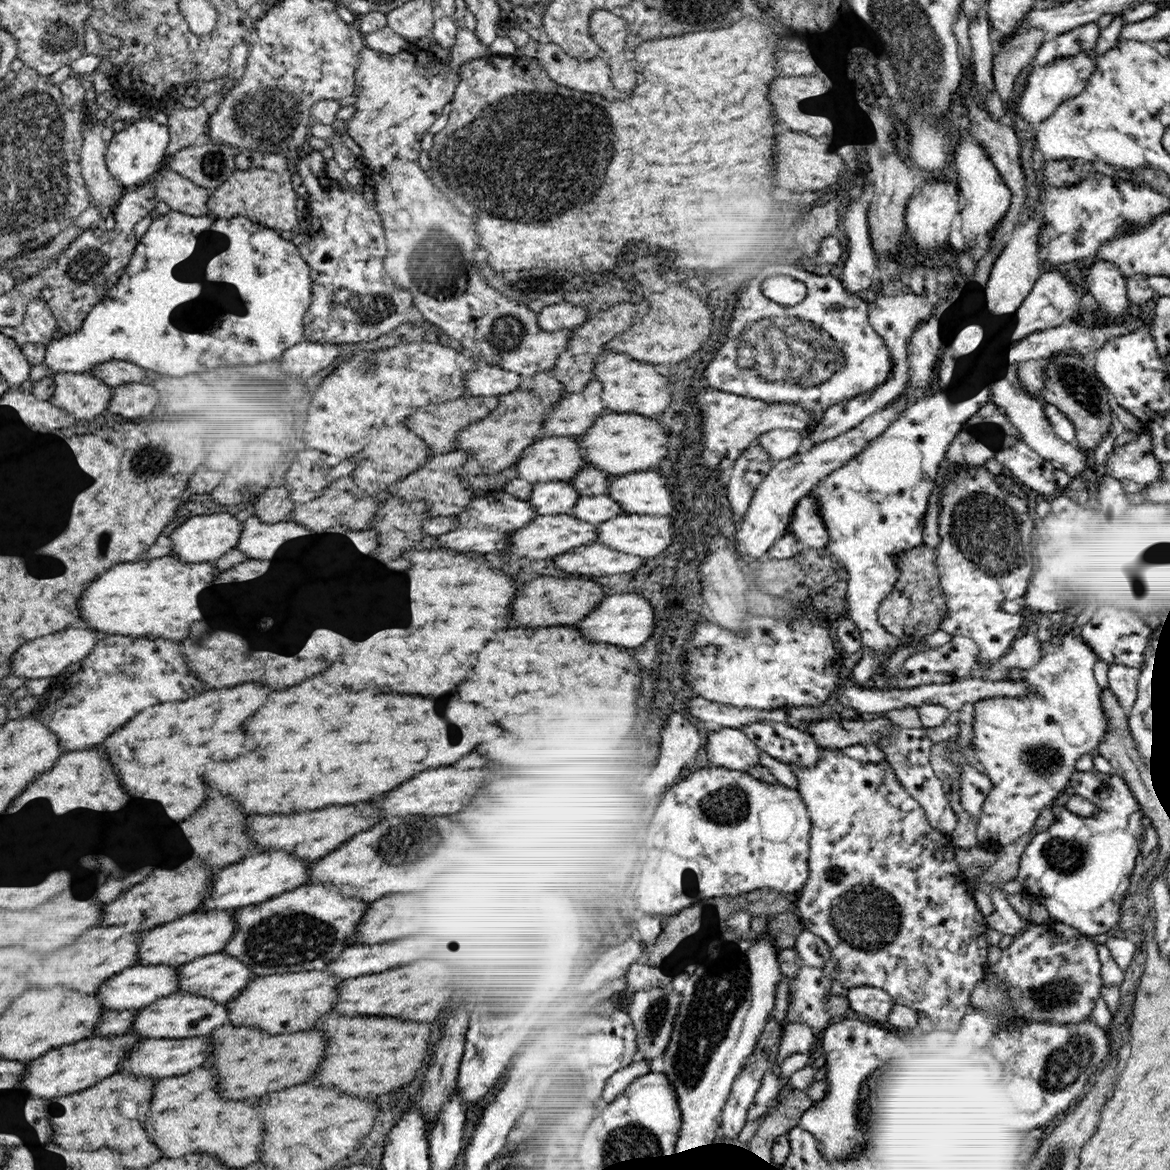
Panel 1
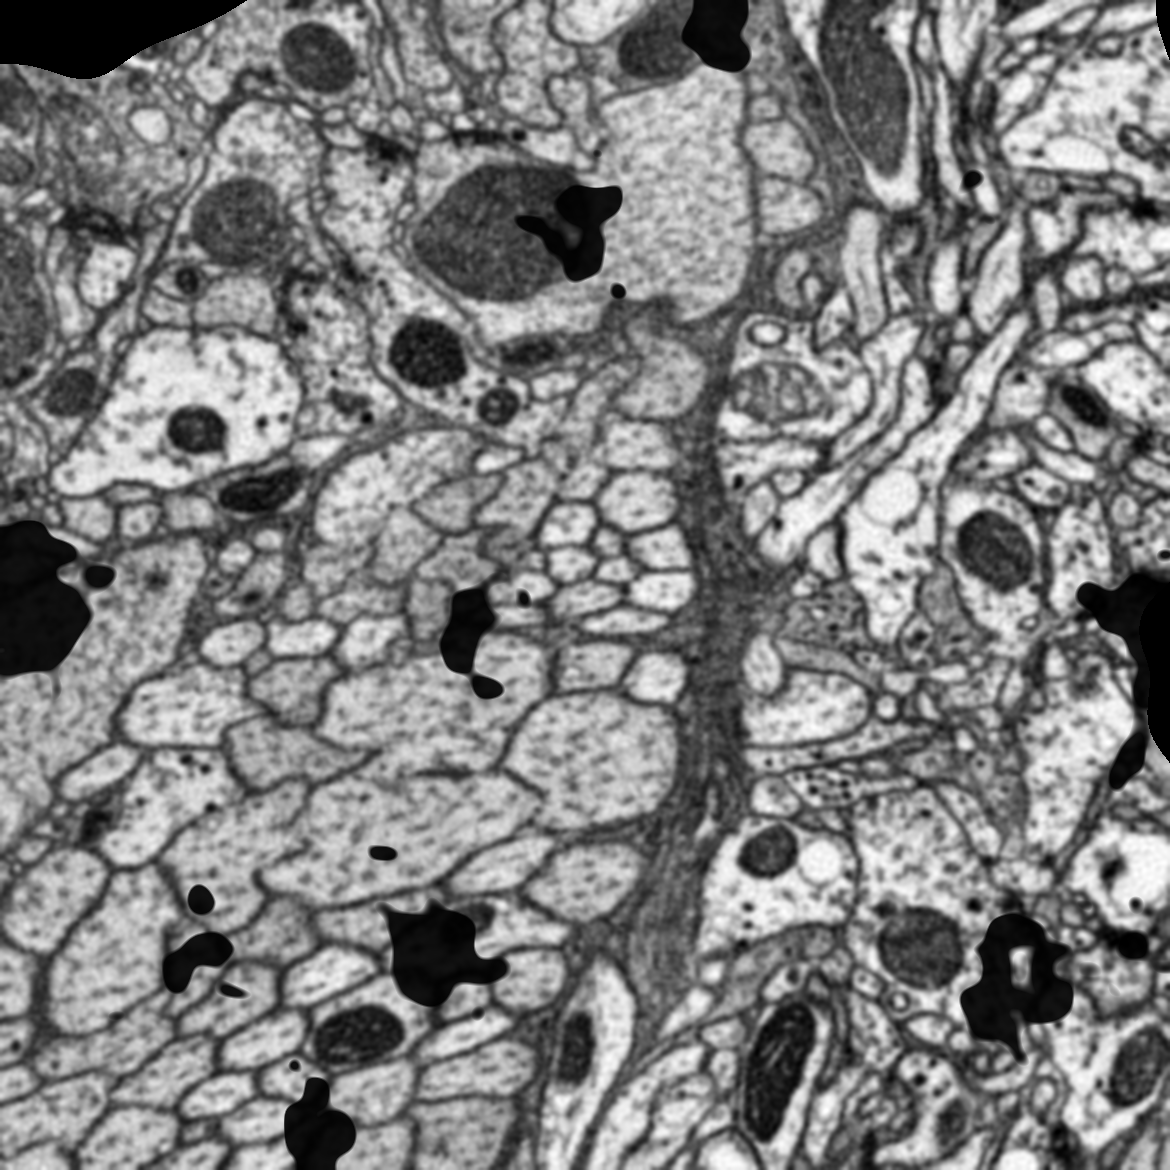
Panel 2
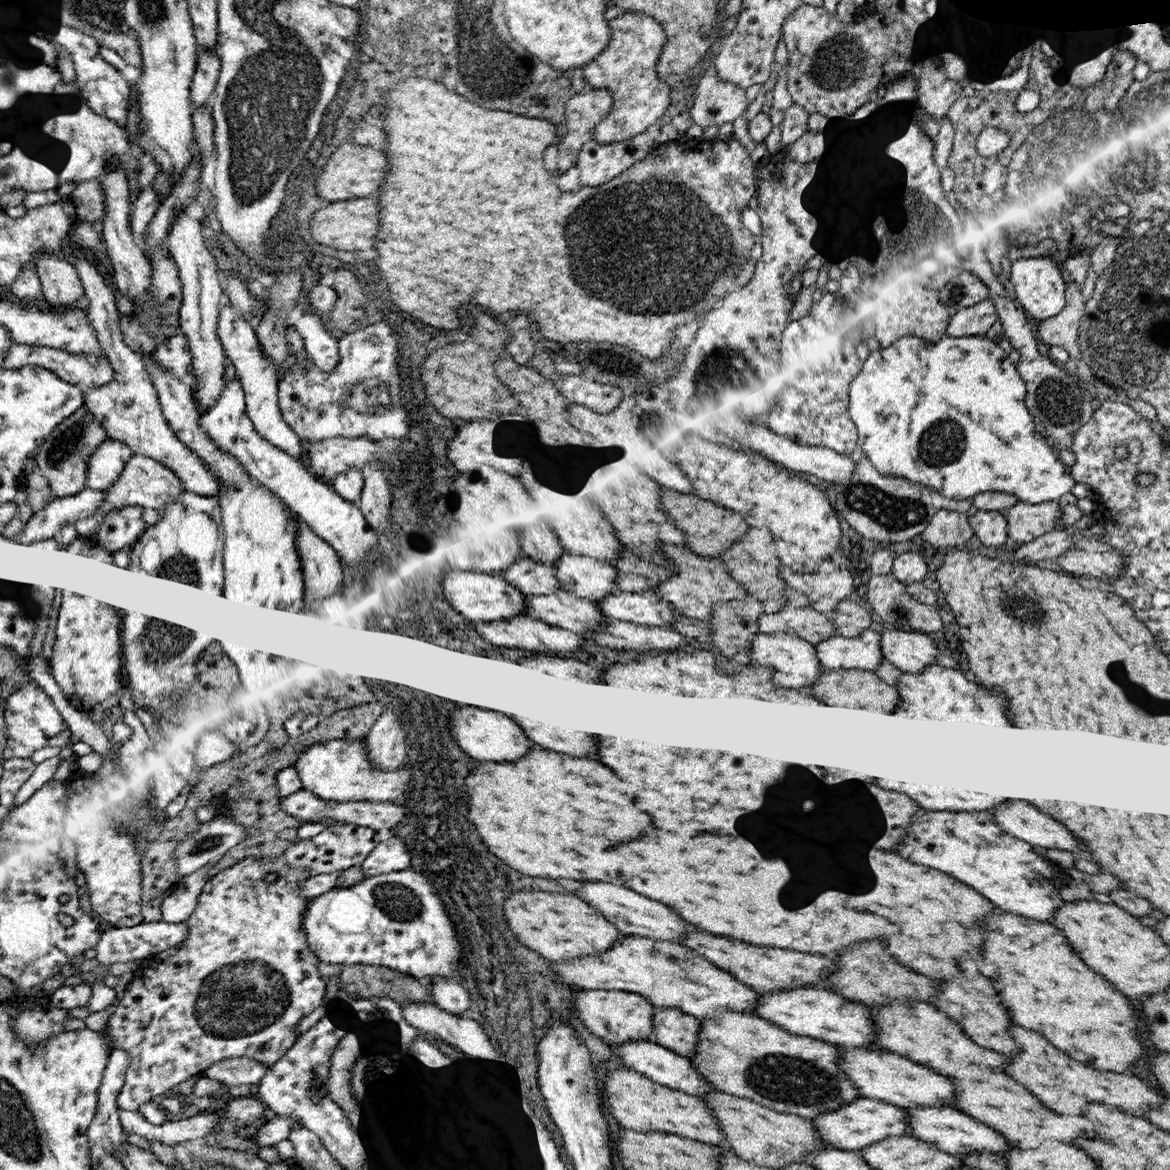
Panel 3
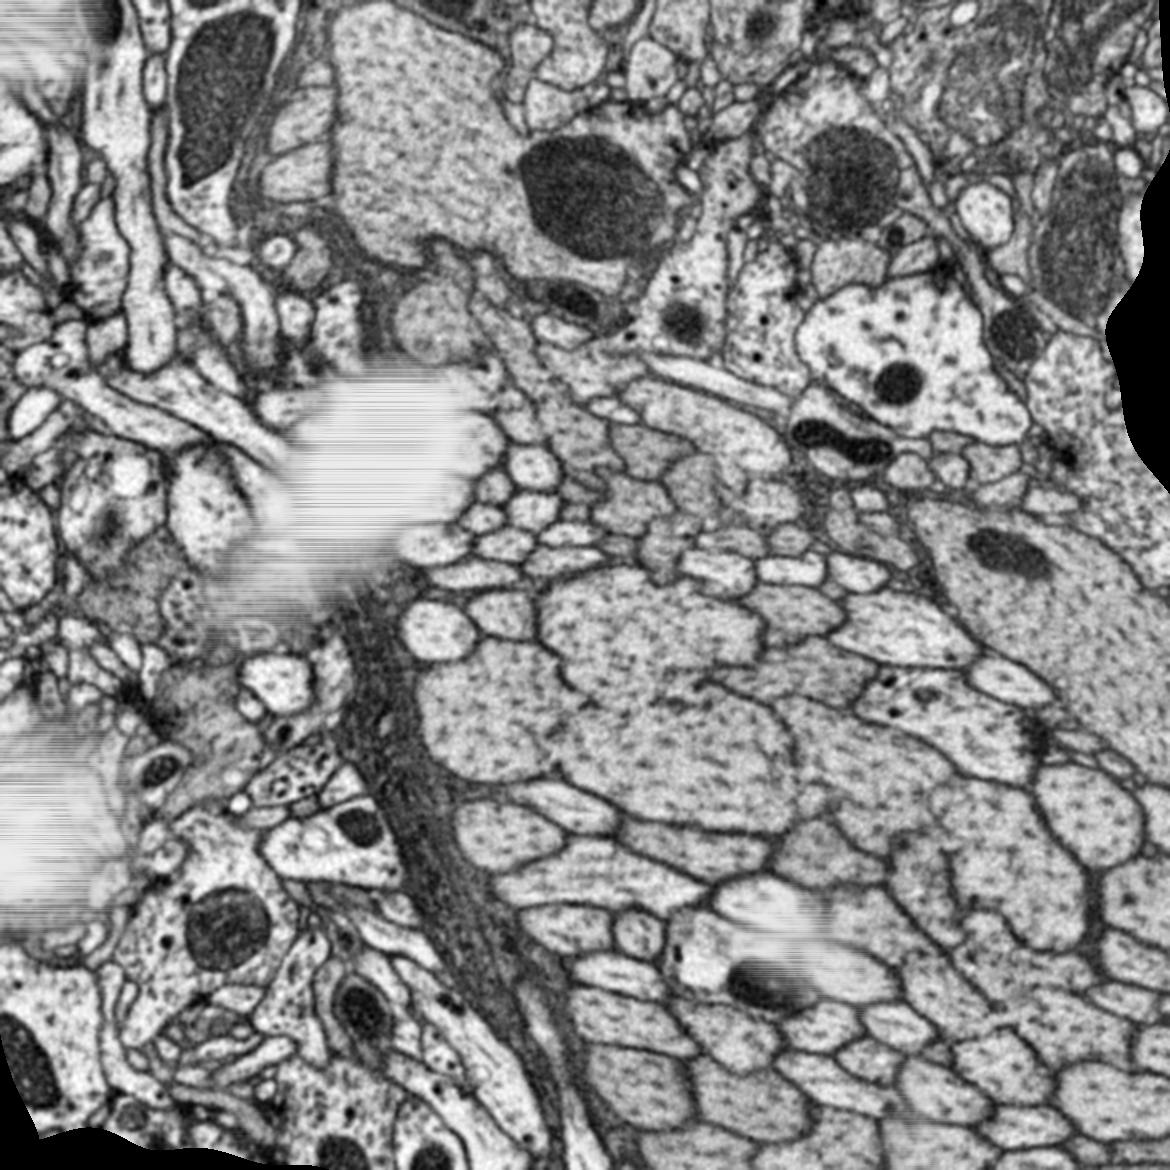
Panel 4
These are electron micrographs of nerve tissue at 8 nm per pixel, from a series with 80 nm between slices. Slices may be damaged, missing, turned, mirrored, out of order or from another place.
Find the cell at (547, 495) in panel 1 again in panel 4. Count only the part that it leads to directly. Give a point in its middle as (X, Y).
(532, 512)

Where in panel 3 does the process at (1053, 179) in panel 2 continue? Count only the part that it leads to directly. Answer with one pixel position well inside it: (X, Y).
(89, 198)

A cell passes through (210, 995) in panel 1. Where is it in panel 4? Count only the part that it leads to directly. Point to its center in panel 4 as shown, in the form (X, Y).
(823, 1029)

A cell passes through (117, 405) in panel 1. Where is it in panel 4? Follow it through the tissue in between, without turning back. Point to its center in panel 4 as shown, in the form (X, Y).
(951, 469)

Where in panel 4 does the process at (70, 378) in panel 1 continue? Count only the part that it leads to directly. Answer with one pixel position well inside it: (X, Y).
(987, 463)

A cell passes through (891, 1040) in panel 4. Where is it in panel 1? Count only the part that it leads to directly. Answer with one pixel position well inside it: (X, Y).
(131, 989)

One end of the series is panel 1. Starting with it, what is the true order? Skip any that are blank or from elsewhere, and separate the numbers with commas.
1, 2, 3, 4

